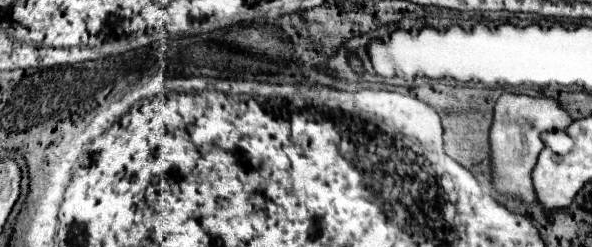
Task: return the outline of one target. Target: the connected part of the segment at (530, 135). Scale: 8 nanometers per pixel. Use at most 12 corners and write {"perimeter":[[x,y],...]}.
{"perimeter":[[503,94],[493,110],[493,186],[535,202],[541,132],[565,130],[553,98]]}

